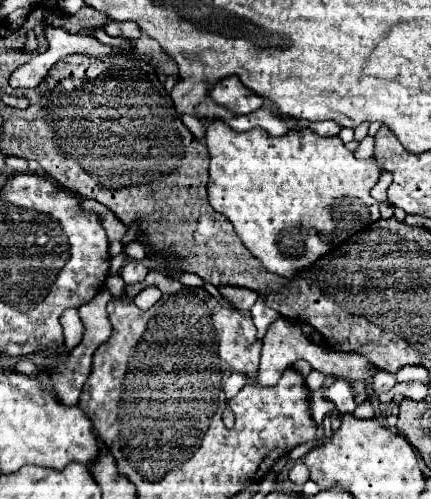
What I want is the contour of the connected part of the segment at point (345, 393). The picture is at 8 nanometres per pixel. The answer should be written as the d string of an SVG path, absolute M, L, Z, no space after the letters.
M336 380L326 392L324 398L334 402L338 412L354 412L356 402L354 402L354 388L346 380Z

